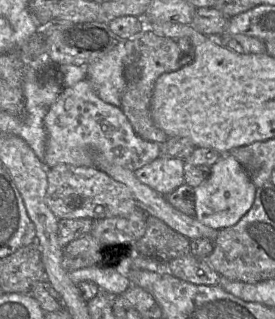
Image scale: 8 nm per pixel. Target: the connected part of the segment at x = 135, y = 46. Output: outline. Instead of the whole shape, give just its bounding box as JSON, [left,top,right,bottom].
[120,26,183,143]

